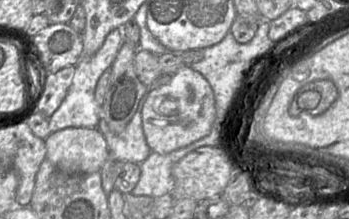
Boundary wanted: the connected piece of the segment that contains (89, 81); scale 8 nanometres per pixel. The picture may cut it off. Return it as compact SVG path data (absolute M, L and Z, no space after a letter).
M123 25L112 30L101 48L92 56L82 56L75 65L75 74L69 90L59 108L49 118L50 133L65 128L96 128L101 108L95 100L95 87L103 72L111 67L122 46Z

